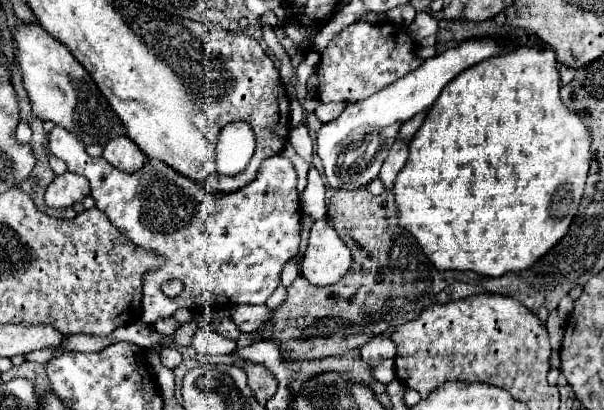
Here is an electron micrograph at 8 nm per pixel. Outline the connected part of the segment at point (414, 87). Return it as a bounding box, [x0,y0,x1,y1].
[318,38,500,190]

